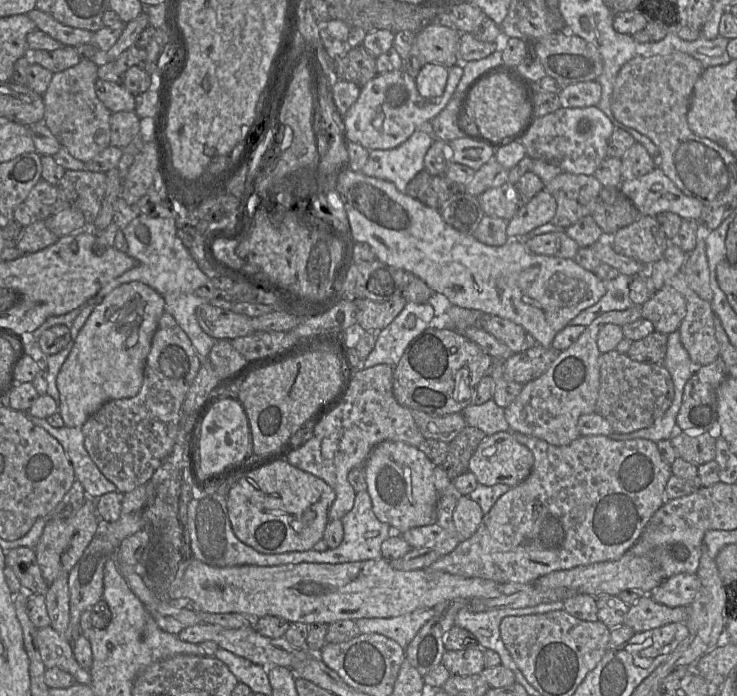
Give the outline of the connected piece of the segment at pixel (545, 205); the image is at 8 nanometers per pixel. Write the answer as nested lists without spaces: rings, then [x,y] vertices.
[[[545,189],[539,191],[528,203],[521,204],[509,220],[506,233],[509,239],[521,239],[533,229],[551,222],[557,203]]]

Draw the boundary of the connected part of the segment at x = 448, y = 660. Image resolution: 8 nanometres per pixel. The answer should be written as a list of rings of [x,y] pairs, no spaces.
[[[479,645],[465,650],[446,650],[442,664],[452,675],[471,676],[480,674],[485,669],[484,649]]]

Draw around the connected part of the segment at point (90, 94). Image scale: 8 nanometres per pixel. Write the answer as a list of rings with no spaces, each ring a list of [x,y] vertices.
[[[80,59],[79,63],[64,71],[54,73],[43,94],[45,113],[43,122],[62,147],[76,159],[86,163],[110,145],[111,112],[98,99],[95,83],[98,79],[95,60]]]

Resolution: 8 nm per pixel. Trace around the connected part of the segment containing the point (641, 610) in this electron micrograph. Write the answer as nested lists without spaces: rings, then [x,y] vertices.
[[[641,594],[640,599],[630,606],[624,624],[637,633],[670,623],[685,623],[688,615],[689,606],[669,607],[653,600],[650,594]]]

